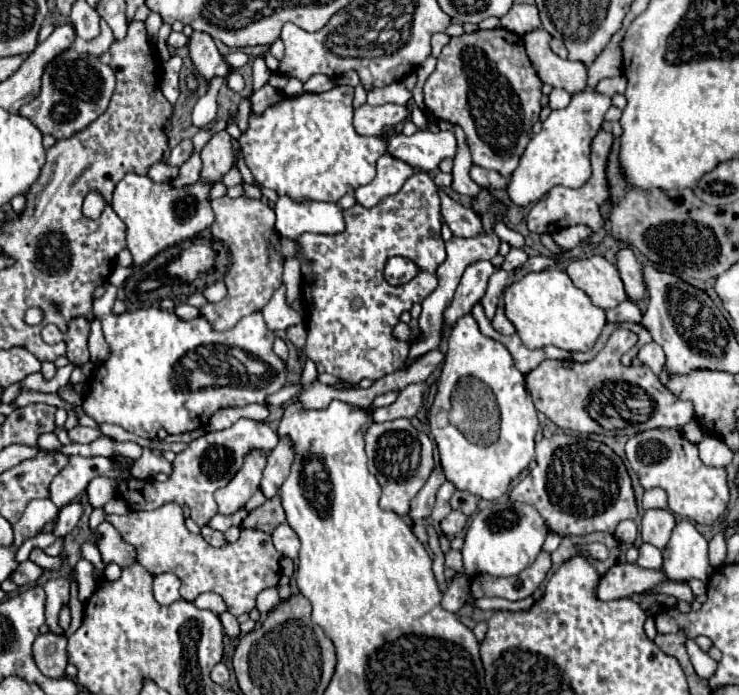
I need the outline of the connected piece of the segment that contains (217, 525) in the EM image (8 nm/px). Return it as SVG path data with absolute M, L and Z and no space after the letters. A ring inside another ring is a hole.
M243 507L243 509L239 509L239 511L233 513L233 515L215 515L215 517L209 521L209 527L217 529L217 531L227 531L227 529L233 527L233 525L239 527L245 517L247 517L247 509Z

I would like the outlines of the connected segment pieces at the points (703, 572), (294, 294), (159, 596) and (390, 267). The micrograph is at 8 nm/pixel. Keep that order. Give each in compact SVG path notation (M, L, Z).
M689 519L677 521L671 539L663 549L663 571L671 581L709 581L713 567L707 559L707 539Z
M285 259L285 271L283 271L283 281L287 285L287 303L293 305L293 301L299 299L301 295L301 263L299 259Z
M161 573L153 579L153 595L159 605L171 605L181 599L179 595L181 579L173 573Z
M393 257L385 265L387 283L407 283L419 273L419 265L407 257Z

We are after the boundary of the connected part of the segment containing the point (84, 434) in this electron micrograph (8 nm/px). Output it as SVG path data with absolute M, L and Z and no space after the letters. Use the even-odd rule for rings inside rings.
M77 425L77 427L73 427L73 429L69 431L69 437L71 437L75 443L91 443L91 441L99 439L101 435L103 435L103 433L101 433L99 429L81 427L81 425Z

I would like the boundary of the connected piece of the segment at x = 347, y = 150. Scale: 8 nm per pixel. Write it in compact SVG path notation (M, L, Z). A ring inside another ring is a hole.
M335 85L323 93L303 93L297 97L283 95L261 115L249 113L249 127L241 133L239 145L255 183L277 191L277 195L287 195L297 203L337 203L345 193L367 185L375 177L375 163L387 151L387 141L383 137L363 137L353 129L353 87L349 85Z

